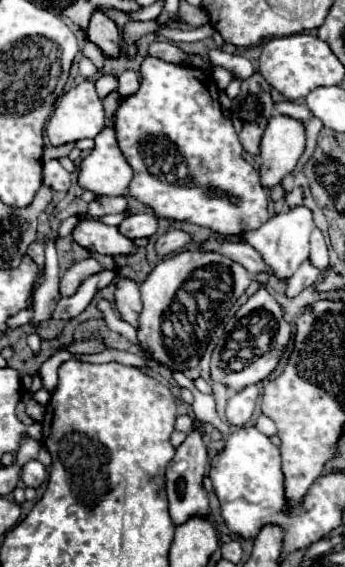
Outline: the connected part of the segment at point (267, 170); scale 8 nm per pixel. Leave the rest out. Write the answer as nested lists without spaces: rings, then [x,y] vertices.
[[[274,115],[260,141],[260,179],[264,187],[278,185],[292,173],[306,147],[304,123],[288,117]]]

